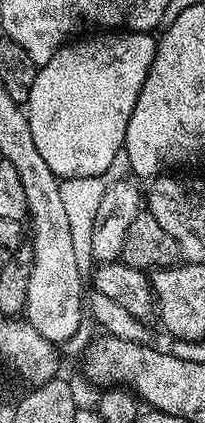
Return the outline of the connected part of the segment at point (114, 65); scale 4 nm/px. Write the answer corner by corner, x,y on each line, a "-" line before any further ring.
100,31
83,39
69,40
50,59
50,63
37,68
34,87
30,87
30,99
26,102
30,135
34,135
34,143
42,159
56,177
97,177
117,164
124,148
126,127
130,123
134,103
138,103
142,83
146,83
148,69
154,63
156,42
157,38
152,33

